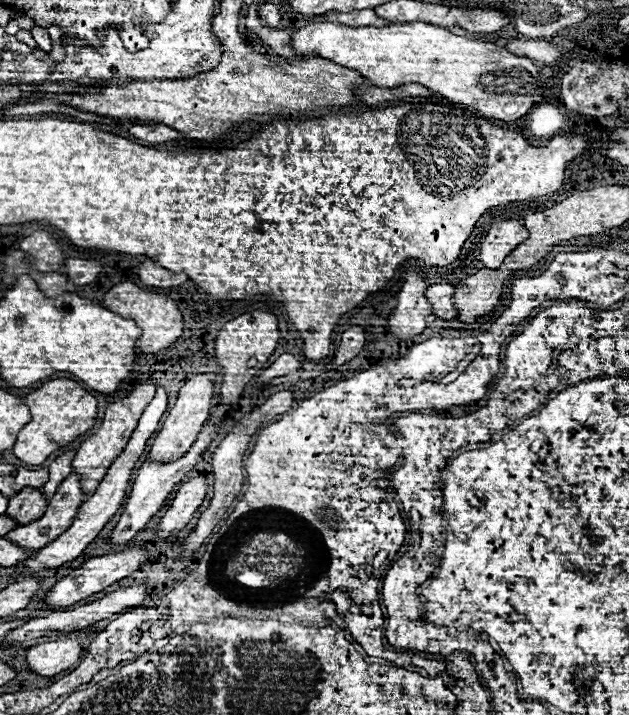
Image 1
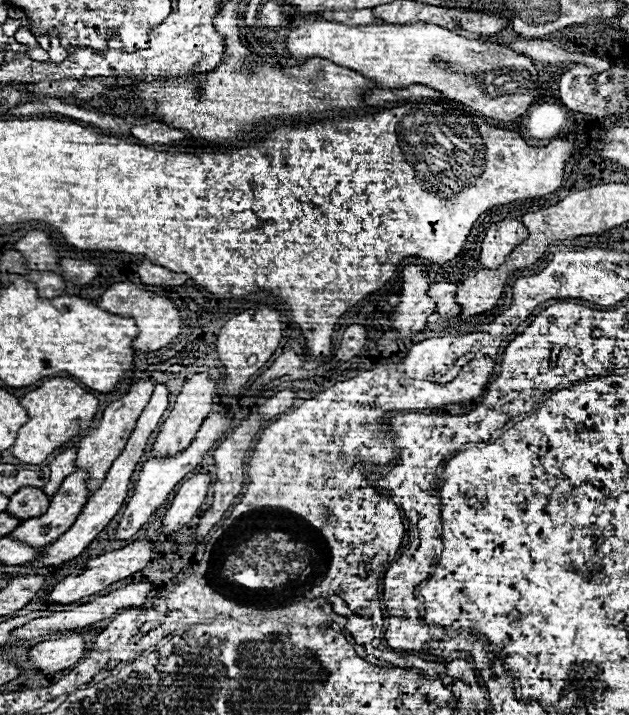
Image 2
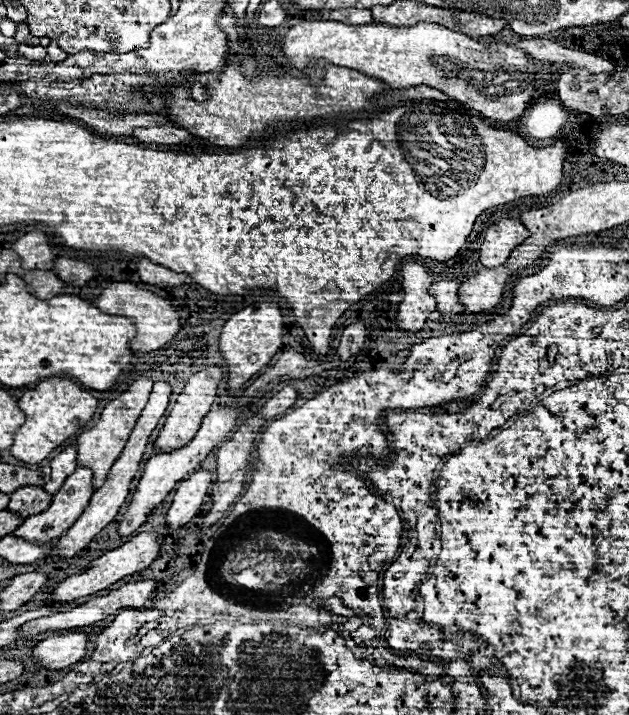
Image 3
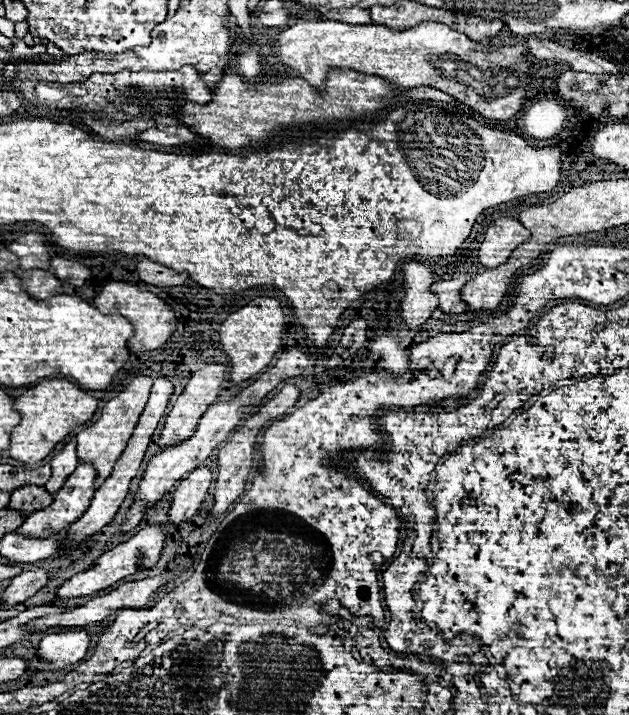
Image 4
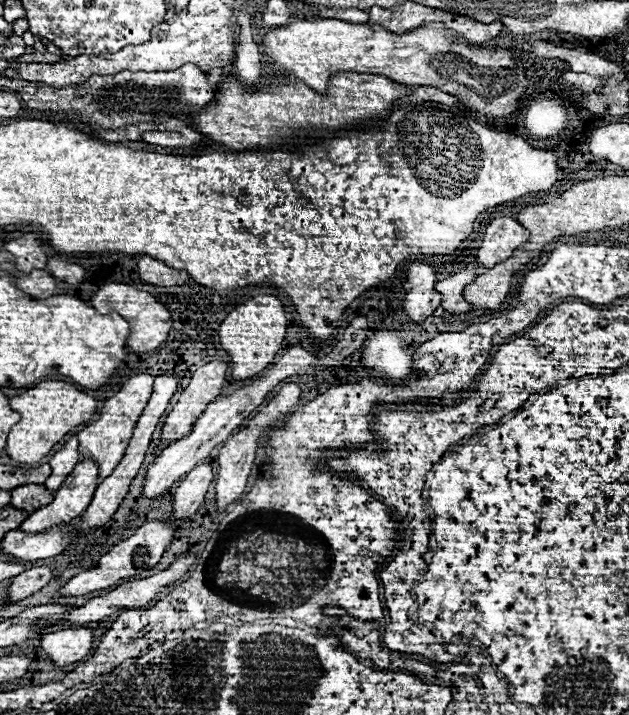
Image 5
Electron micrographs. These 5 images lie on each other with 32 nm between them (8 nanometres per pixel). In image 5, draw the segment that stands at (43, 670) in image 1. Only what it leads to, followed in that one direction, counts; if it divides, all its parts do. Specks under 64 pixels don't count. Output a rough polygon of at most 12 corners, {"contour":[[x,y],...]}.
{"contour":[[90,628],[42,636],[40,648],[54,666],[82,660],[94,642]]}

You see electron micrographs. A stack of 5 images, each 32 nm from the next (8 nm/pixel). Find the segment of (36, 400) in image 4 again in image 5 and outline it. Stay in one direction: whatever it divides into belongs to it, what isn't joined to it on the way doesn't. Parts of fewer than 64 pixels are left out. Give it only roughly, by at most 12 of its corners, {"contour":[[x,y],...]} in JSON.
{"contour":[[62,380],[10,398],[8,456],[40,462],[96,400]]}

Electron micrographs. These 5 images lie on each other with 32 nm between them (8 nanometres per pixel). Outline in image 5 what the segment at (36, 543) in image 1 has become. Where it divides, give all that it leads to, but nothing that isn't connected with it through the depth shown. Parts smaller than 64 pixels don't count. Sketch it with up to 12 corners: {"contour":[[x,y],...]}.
{"contour":[[80,460],[54,500],[22,532],[80,516],[98,488],[98,466]]}

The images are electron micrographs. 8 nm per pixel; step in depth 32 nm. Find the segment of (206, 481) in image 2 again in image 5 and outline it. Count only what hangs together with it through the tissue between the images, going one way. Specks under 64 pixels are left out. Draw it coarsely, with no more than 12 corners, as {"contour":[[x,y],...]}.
{"contour":[[202,462],[174,492],[174,520],[190,518],[212,484],[214,468]]}

